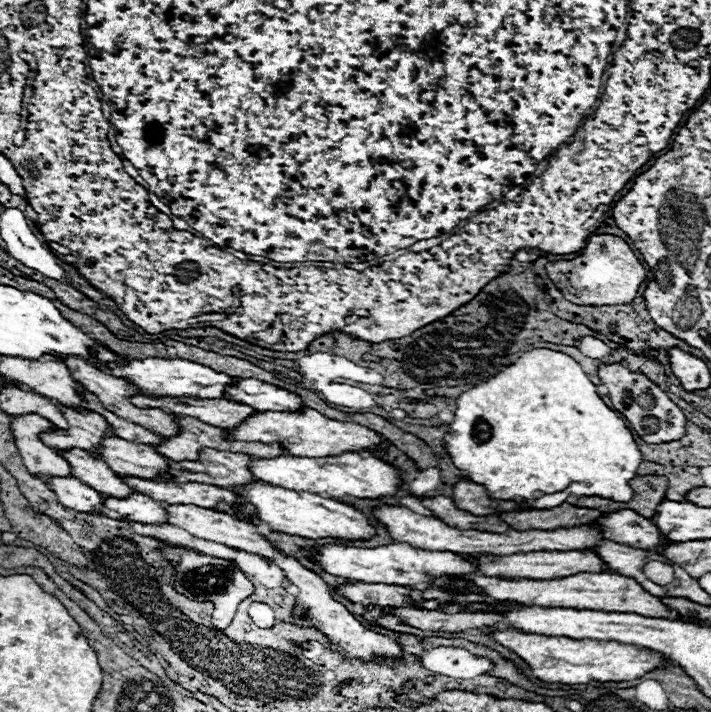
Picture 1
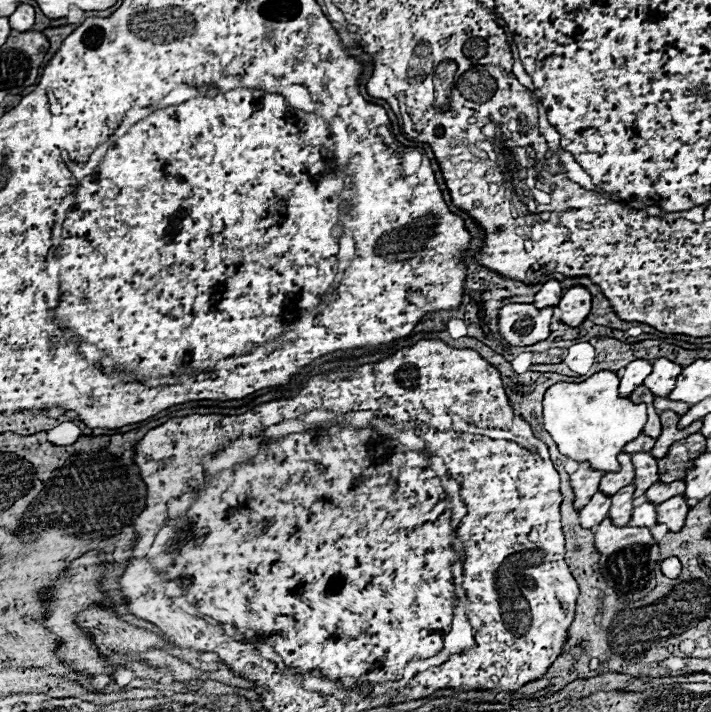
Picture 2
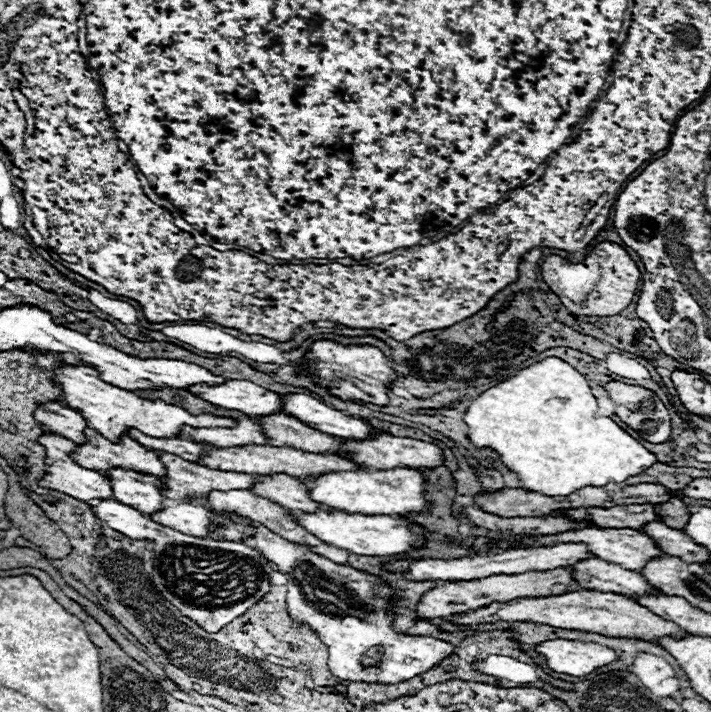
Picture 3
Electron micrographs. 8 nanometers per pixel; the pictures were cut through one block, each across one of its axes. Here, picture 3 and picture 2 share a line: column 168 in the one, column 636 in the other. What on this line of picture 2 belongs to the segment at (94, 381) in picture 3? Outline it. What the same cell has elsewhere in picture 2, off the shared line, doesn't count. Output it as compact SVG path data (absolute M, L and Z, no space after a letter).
M602 370L590 376L592 384L584 382L558 382L544 394L544 428L554 438L558 450L576 460L592 462L596 470L620 470L616 456L622 448L642 434L646 422L646 406L632 404L628 398L618 396L620 378L614 372Z

